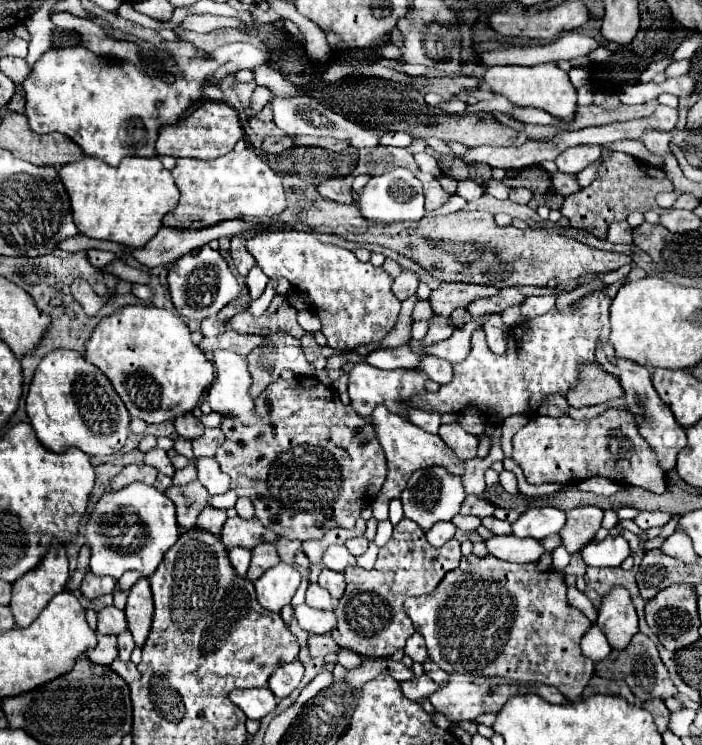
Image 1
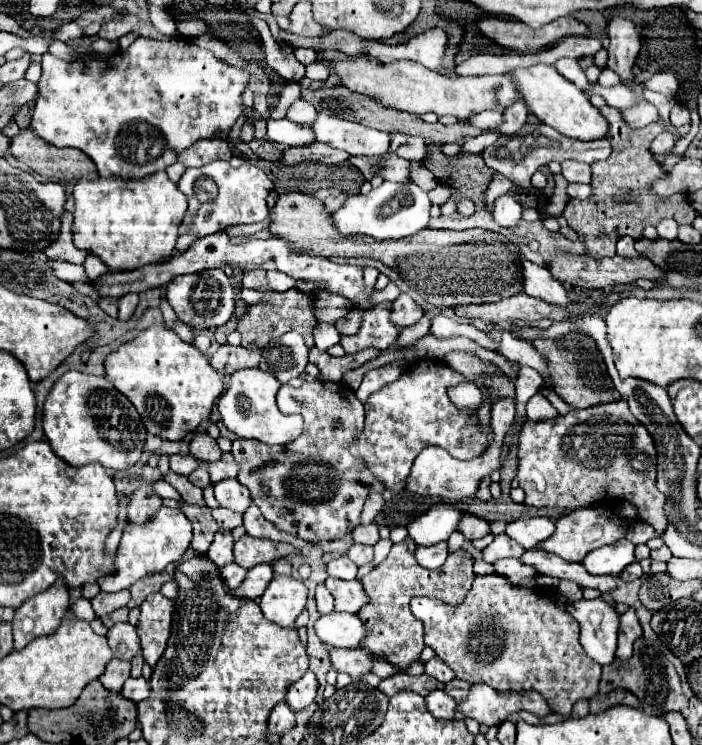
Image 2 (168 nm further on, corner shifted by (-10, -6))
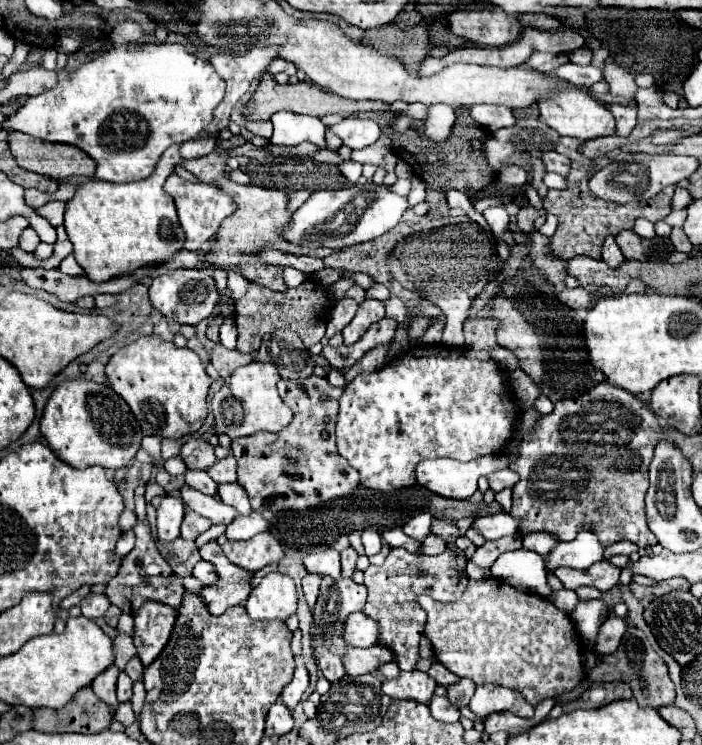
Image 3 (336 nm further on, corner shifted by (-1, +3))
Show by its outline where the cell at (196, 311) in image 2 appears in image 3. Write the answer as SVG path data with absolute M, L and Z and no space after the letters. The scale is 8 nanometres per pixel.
M165 270L153 278L153 284L149 286L149 300L167 320L195 326L211 316L213 308L219 304L219 292L209 270Z

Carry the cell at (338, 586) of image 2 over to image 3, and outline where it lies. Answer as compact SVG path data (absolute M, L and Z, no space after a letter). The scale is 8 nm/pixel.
M323 576L319 598L317 598L317 604L313 610L313 642L315 642L313 652L317 658L317 666L321 668L321 672L325 676L325 678L320 677L316 683L316 691L321 695L330 689L330 682L341 680L345 676L345 668L343 668L343 656L345 656L345 648L347 648L347 642L343 638L345 620L349 614L361 612L365 602L367 602L367 588L365 586L355 584L351 578L349 580L345 580L345 578L333 580L329 576Z

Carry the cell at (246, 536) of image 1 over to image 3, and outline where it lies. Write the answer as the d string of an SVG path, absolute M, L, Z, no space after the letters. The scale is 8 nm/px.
M261 532L243 542L225 542L223 554L233 564L249 572L257 572L263 566L277 564L285 556L283 546L277 542L277 538L271 532Z

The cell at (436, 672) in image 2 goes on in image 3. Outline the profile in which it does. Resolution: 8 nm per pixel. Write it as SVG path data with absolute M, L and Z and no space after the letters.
M435 662L435 664L429 668L427 674L433 676L433 678L437 680L437 684L441 684L441 686L445 686L445 688L449 688L449 686L453 686L453 684L459 682L459 676L455 676L453 672L449 672L441 662Z

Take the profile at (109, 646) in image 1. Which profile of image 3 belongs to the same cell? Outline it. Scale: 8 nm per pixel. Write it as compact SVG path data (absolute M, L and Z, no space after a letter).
M111 666L109 670L105 670L101 676L97 676L97 680L93 682L93 692L99 700L103 700L111 712L117 710L119 702L117 702L117 696L115 696L115 684L117 684L117 676L119 676L119 670L117 666Z

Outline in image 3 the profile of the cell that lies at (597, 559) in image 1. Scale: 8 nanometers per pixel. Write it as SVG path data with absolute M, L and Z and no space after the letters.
M579 532L575 540L561 542L547 554L547 572L551 574L553 568L561 566L585 570L591 564L599 562L601 558L603 558L603 546L597 540L597 536L593 532Z

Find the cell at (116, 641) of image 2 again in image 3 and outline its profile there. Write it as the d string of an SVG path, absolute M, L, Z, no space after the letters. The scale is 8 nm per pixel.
M119 632L117 638L113 640L113 652L115 652L115 666L119 668L119 672L123 672L125 666L127 666L127 662L137 656L131 636L127 636L123 632Z

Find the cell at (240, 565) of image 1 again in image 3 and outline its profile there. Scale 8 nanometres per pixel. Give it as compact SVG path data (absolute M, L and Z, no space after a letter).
M199 560L193 568L193 576L197 580L201 580L205 586L211 586L217 582L217 572L213 572L213 564L205 562L205 560Z

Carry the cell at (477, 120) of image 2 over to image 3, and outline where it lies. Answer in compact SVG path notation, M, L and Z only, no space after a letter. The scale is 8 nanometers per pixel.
M447 104L429 106L423 125L417 128L417 134L433 142L445 141L455 125L456 116L454 114L454 108Z

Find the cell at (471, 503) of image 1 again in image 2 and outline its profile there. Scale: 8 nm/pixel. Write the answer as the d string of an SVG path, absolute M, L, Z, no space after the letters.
M466 513L458 525L458 531L462 531L466 535L466 539L474 541L474 539L480 539L490 533L490 521L482 521L482 517L474 517L474 515Z

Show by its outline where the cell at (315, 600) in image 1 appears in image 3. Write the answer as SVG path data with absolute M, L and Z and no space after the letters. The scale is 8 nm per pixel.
M307 574L301 582L303 586L303 594L305 594L305 600L309 604L309 608L313 608L315 600L317 600L317 592L319 592L319 584L321 584L321 576L319 574Z

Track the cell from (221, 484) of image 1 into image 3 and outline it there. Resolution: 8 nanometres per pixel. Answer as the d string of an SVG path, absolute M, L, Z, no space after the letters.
M223 484L219 486L219 496L225 504L233 506L239 514L249 516L253 512L251 504L249 504L249 496L245 496L245 490L239 484Z

